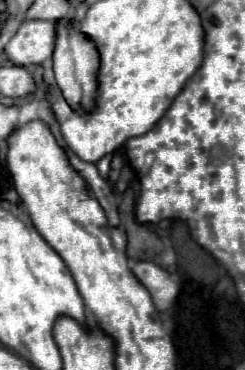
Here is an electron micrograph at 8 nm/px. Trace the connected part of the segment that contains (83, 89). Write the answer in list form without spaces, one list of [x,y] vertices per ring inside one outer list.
[[[66,20],[66,24],[58,28],[58,38],[54,48],[54,74],[56,74],[56,84],[62,90],[64,98],[76,110],[86,110],[94,104],[96,86],[98,86],[98,66],[100,66],[100,58],[96,46],[84,34],[80,34],[70,20]]]

